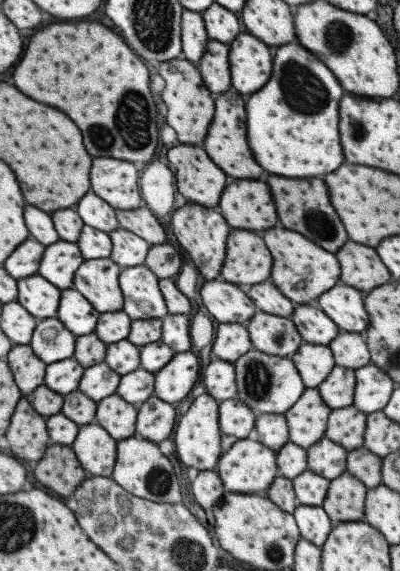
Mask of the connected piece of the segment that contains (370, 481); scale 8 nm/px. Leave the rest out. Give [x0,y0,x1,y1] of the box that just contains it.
[346,446,381,489]

